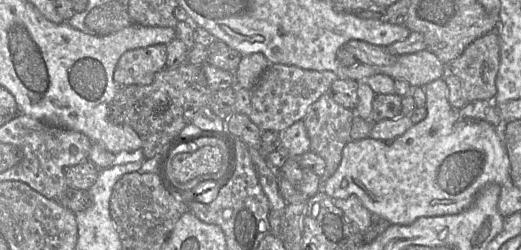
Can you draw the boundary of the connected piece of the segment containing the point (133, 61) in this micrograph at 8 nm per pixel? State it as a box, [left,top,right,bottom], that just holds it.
[113,43,167,86]

